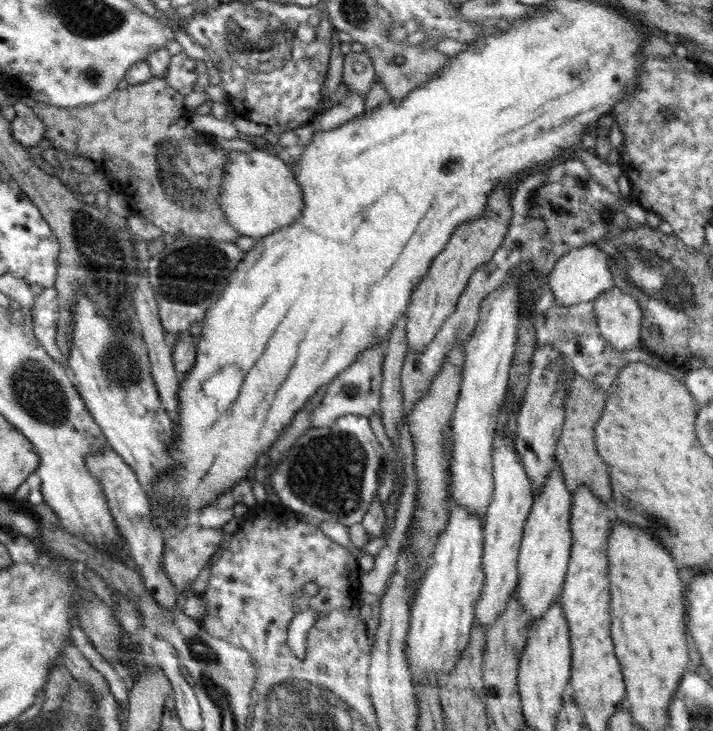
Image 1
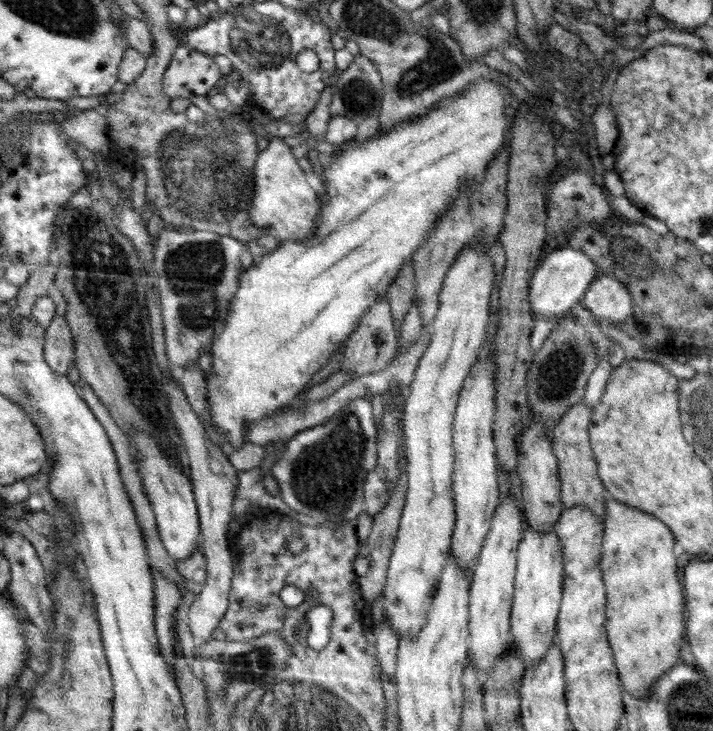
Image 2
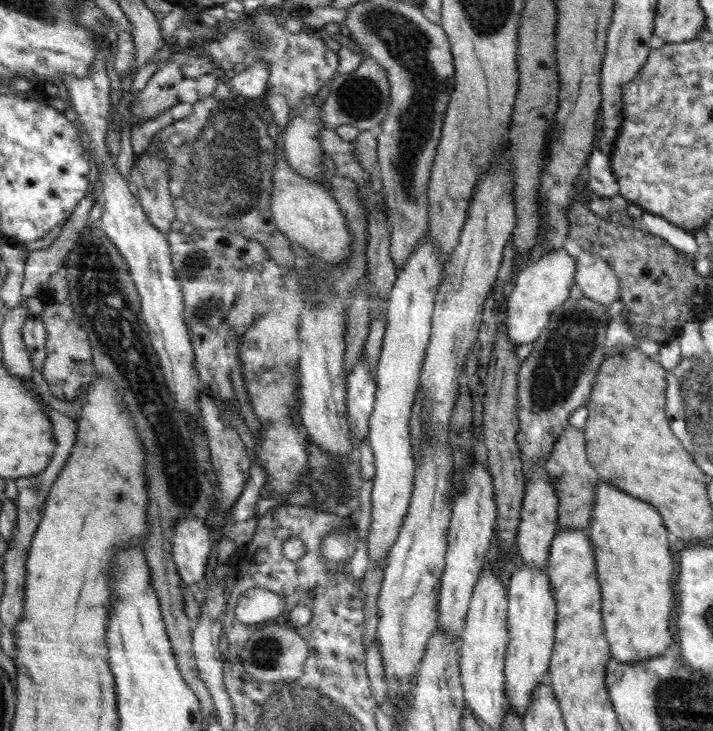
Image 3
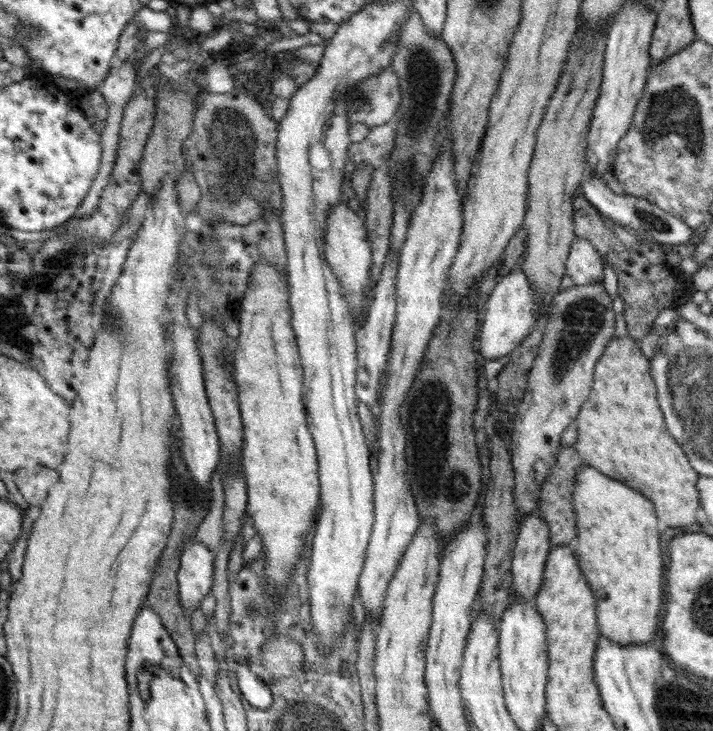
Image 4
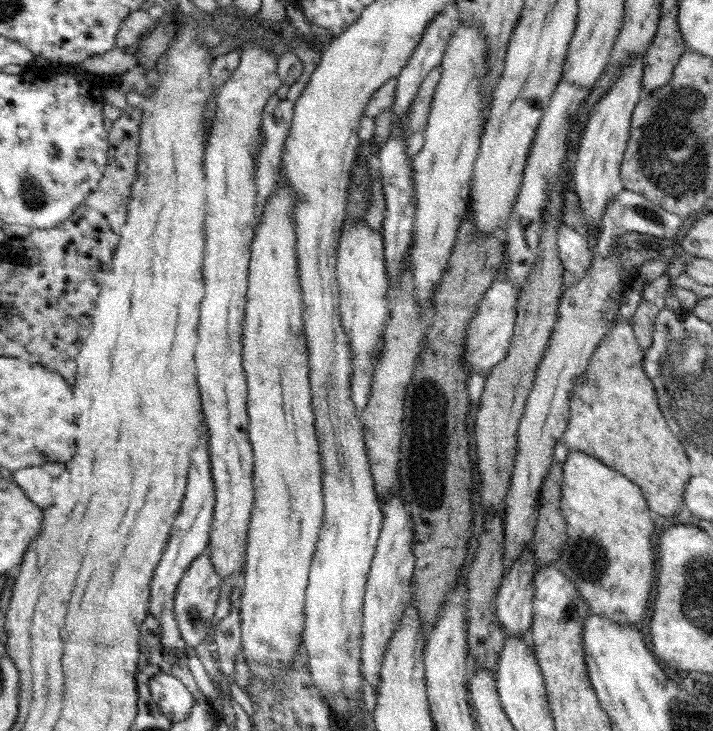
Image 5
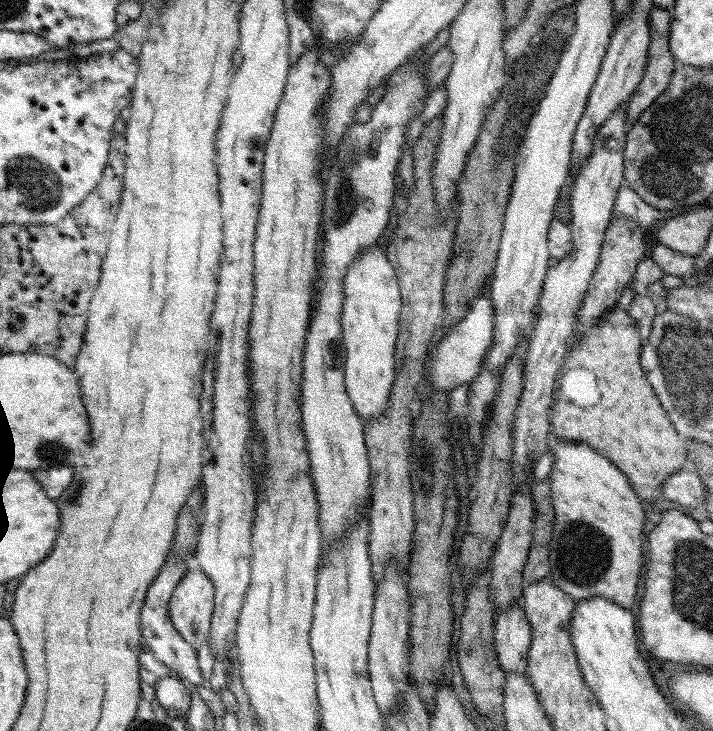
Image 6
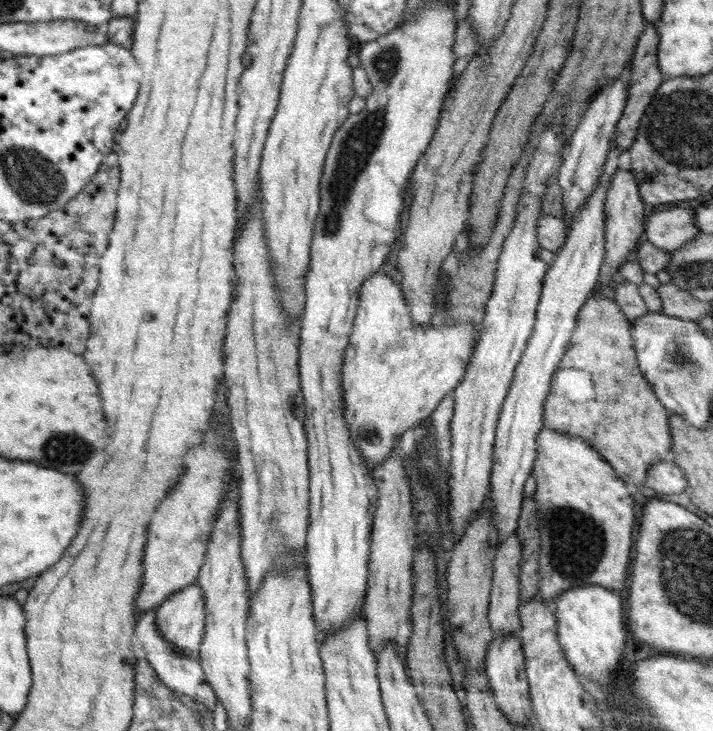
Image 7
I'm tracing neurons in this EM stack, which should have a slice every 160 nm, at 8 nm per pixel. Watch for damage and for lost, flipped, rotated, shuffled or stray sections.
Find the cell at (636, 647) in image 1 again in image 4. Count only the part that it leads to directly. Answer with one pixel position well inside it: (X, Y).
(618, 539)

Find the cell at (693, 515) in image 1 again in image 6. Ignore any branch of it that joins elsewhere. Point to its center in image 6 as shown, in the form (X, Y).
(630, 427)

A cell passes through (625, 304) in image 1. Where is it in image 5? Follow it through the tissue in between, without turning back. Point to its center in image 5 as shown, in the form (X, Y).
(573, 248)

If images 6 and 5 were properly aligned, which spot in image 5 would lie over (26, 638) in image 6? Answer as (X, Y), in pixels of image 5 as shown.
(26, 638)

